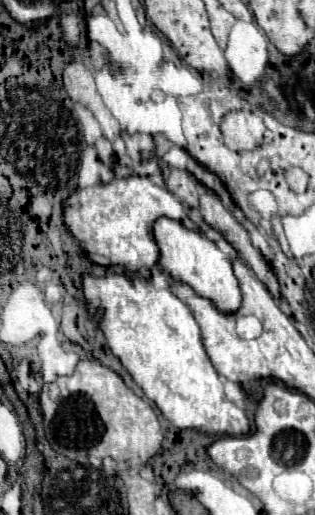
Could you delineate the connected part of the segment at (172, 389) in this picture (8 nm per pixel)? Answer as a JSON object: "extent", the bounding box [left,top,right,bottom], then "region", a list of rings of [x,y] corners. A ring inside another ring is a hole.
{"extent":[83,270,249,436],"region":[[[153,270],[149,278],[141,276],[125,276],[125,274],[107,274],[107,276],[83,276],[83,292],[87,298],[87,304],[91,310],[101,308],[103,324],[101,330],[107,338],[107,344],[111,352],[121,360],[121,364],[127,368],[127,372],[133,376],[137,386],[145,392],[145,396],[157,404],[157,408],[163,412],[163,416],[177,428],[197,428],[207,434],[217,436],[241,436],[249,432],[249,420],[245,416],[245,410],[237,408],[231,400],[225,398],[223,382],[219,380],[217,370],[209,362],[199,326],[189,310],[187,304],[183,304],[163,282],[163,275]]]}

